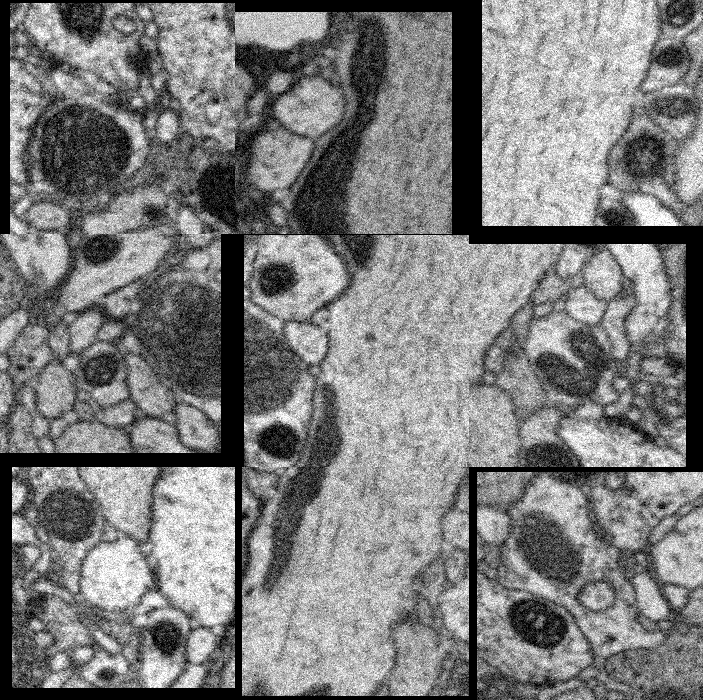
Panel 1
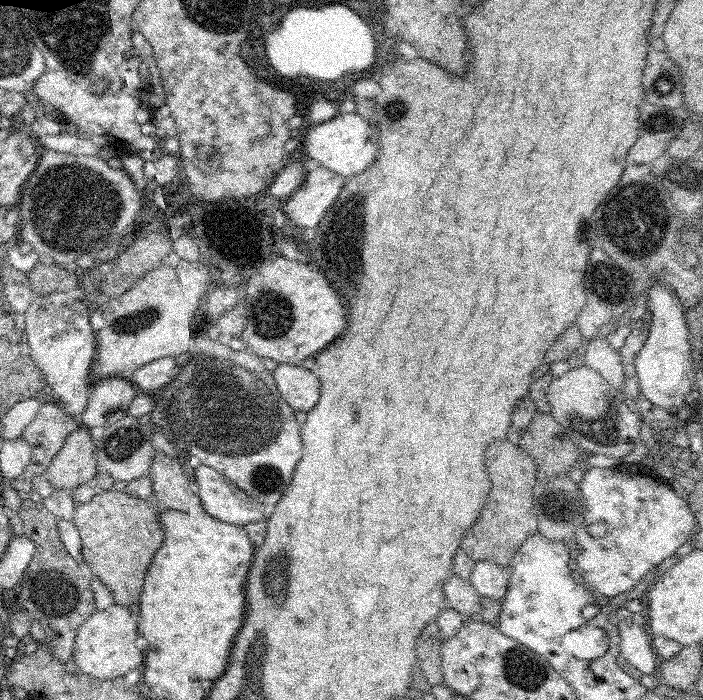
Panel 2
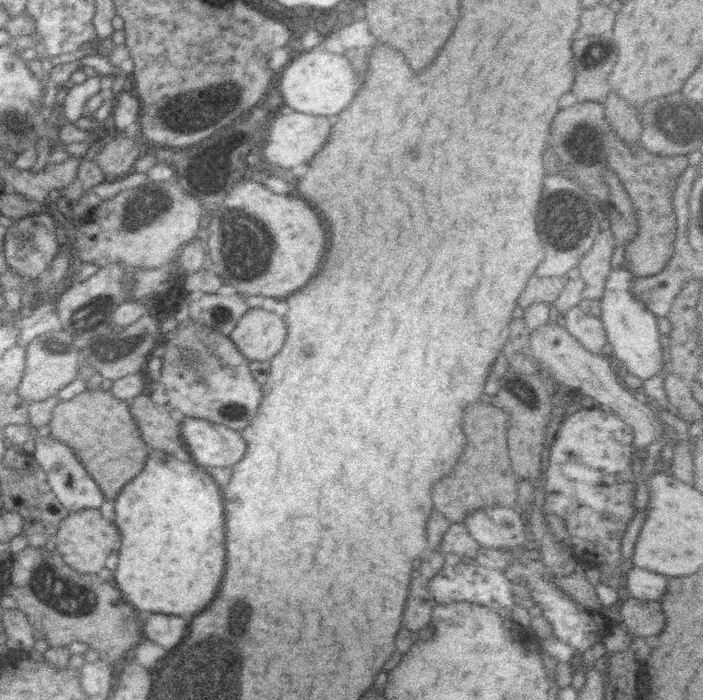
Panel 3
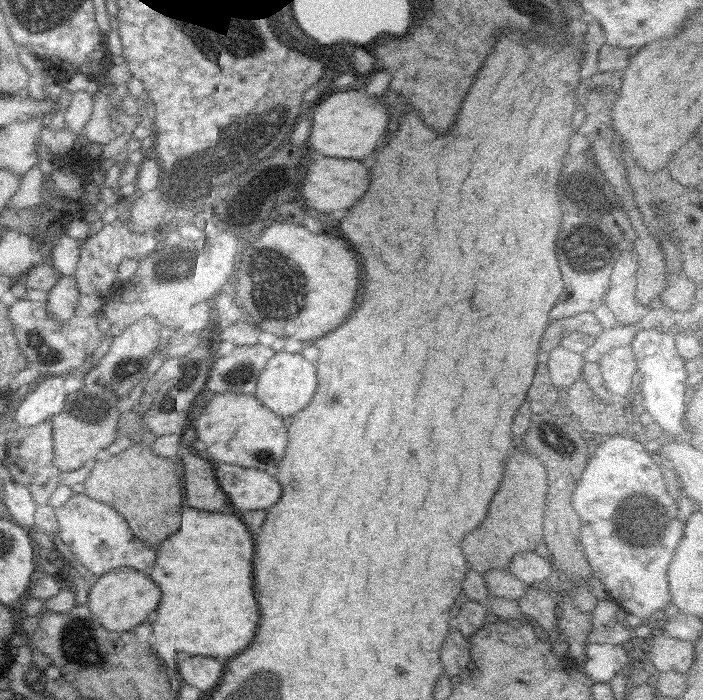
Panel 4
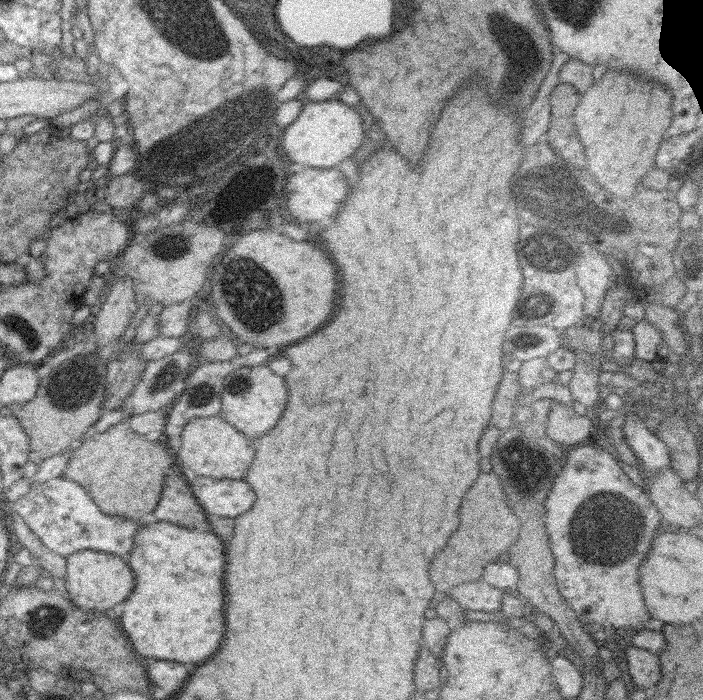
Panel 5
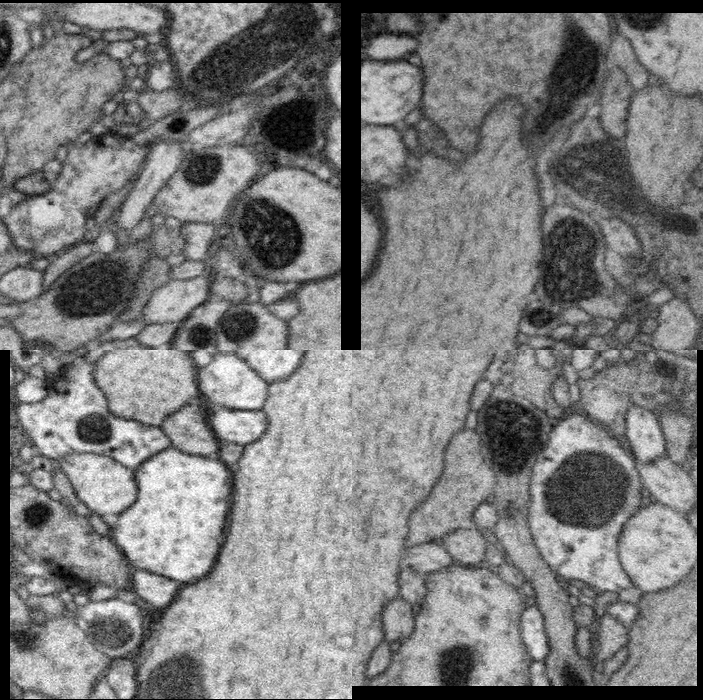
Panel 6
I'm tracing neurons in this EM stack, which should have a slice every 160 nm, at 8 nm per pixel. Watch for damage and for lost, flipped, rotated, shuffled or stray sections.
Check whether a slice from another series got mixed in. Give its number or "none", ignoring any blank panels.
none

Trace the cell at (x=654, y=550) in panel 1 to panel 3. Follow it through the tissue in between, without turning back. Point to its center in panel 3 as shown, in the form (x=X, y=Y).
(x=680, y=536)

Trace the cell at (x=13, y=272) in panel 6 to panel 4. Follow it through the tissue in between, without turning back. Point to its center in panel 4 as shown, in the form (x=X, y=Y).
(x=46, y=400)

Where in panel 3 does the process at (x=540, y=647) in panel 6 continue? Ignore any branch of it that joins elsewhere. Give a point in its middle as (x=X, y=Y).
(x=581, y=627)

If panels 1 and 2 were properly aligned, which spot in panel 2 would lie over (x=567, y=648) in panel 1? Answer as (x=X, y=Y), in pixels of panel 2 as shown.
(x=555, y=694)

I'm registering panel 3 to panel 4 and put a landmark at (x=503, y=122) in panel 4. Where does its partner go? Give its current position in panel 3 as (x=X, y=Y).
(x=487, y=87)

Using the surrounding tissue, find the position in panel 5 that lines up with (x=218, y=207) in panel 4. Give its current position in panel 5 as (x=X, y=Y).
(x=179, y=216)

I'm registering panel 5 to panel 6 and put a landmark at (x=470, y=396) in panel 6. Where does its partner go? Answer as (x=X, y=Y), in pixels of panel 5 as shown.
(x=480, y=453)

